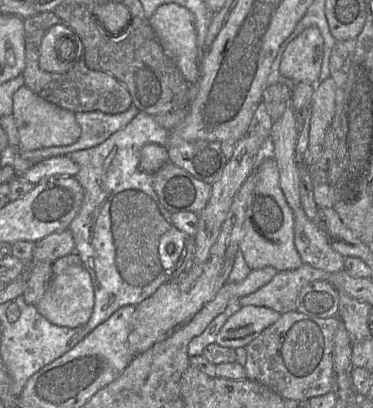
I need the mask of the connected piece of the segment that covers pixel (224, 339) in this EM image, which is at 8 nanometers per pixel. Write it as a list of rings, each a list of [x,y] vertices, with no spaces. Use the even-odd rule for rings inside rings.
[[[243,306],[226,320],[214,343],[233,349],[246,347],[280,316],[279,312],[264,306]]]

